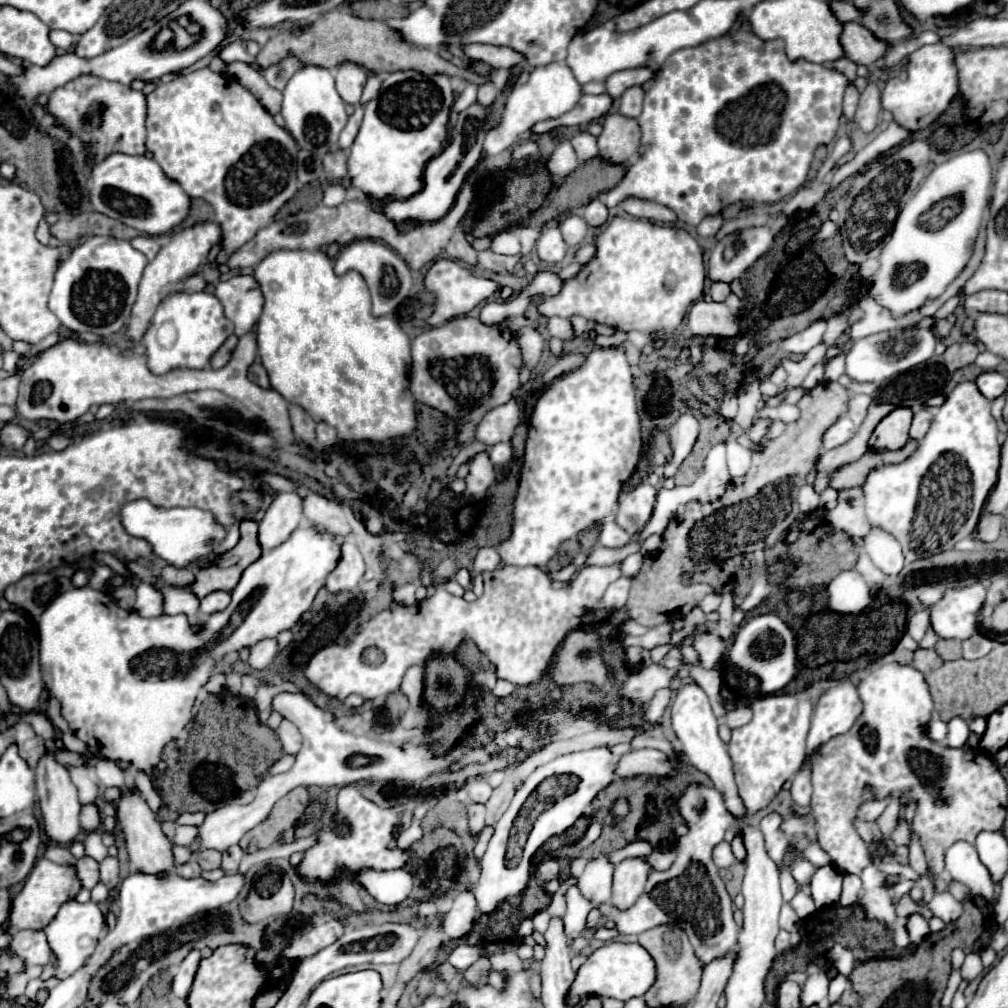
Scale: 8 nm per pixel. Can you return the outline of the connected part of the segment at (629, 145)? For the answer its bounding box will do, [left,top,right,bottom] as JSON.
[599,112,641,164]

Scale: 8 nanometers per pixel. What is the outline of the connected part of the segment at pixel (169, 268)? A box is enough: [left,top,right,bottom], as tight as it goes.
[127,222,221,342]

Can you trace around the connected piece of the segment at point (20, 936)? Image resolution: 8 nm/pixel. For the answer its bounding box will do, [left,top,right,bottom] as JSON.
[9,930,51,966]

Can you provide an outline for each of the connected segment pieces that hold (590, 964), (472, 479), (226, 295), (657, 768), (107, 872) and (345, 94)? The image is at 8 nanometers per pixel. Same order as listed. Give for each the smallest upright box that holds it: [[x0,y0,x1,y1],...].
[[569,942,657,1006],[465,452,497,494],[215,276,263,338],[615,748,675,778],[99,856,119,890],[333,60,369,104]]

